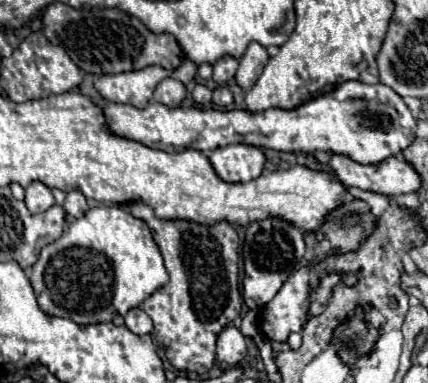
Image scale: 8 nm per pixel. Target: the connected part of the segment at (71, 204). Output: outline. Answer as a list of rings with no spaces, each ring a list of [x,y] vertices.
[[[72,190],[66,194],[66,200],[64,200],[64,210],[74,216],[74,218],[82,218],[88,210],[88,204],[86,204],[86,198],[78,192],[78,190]]]

